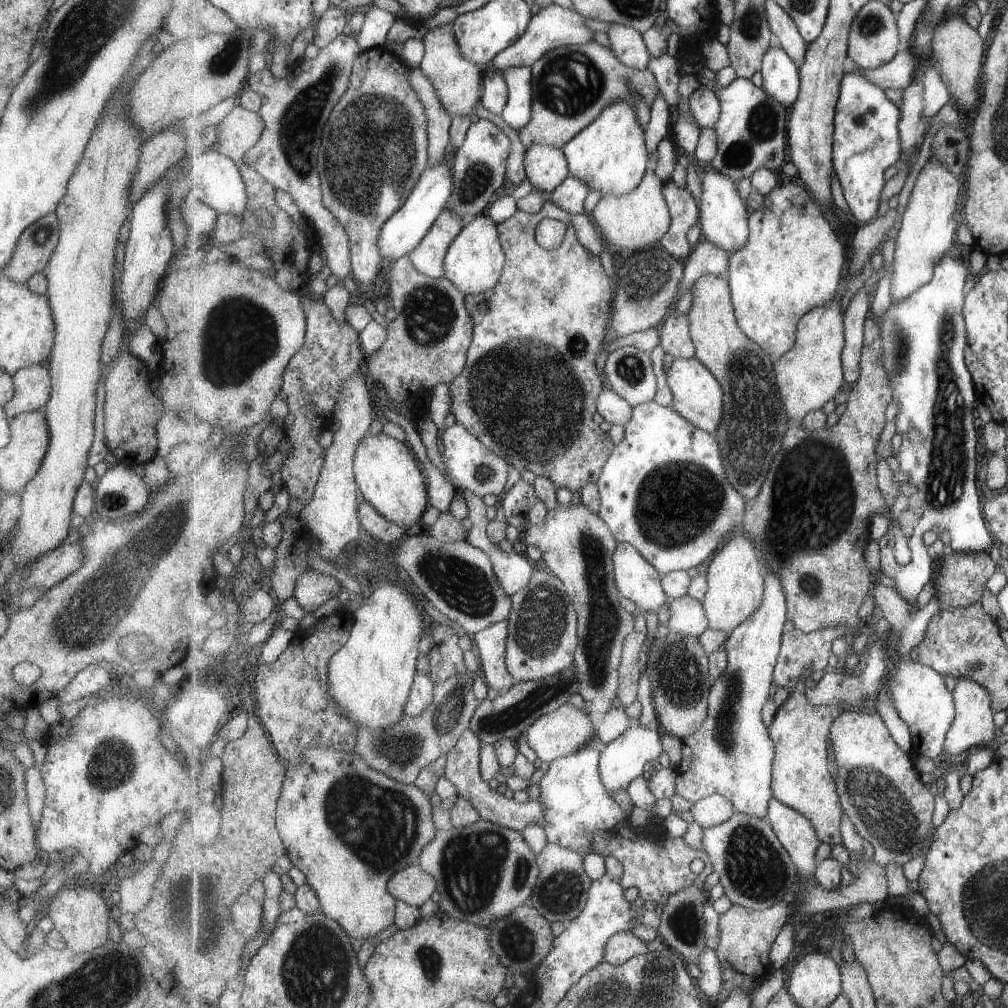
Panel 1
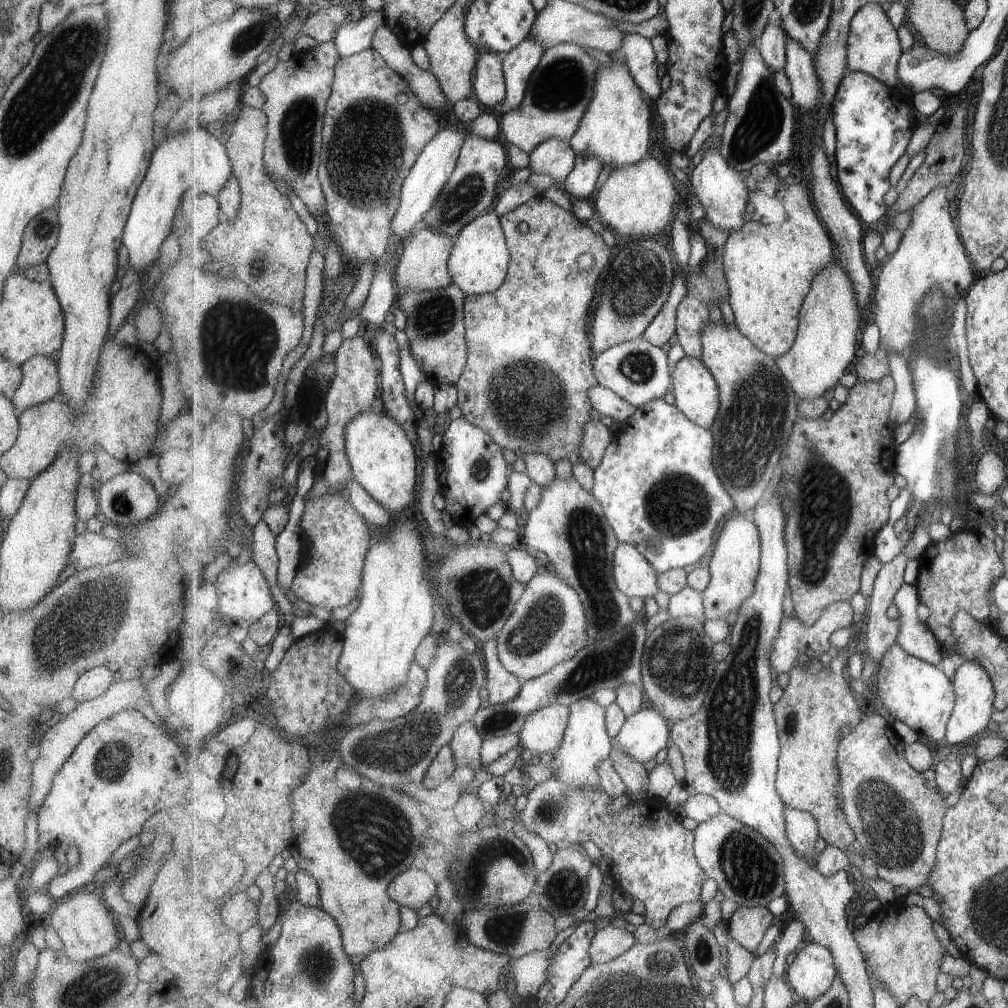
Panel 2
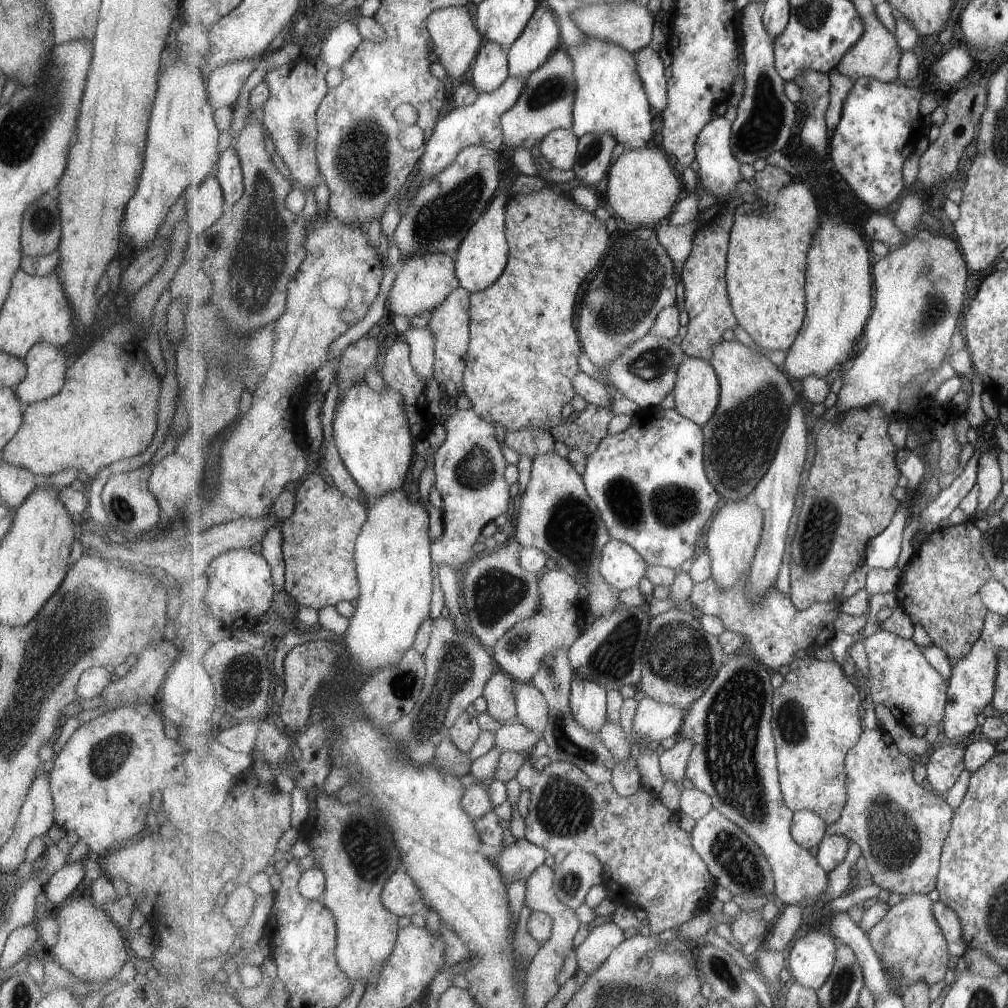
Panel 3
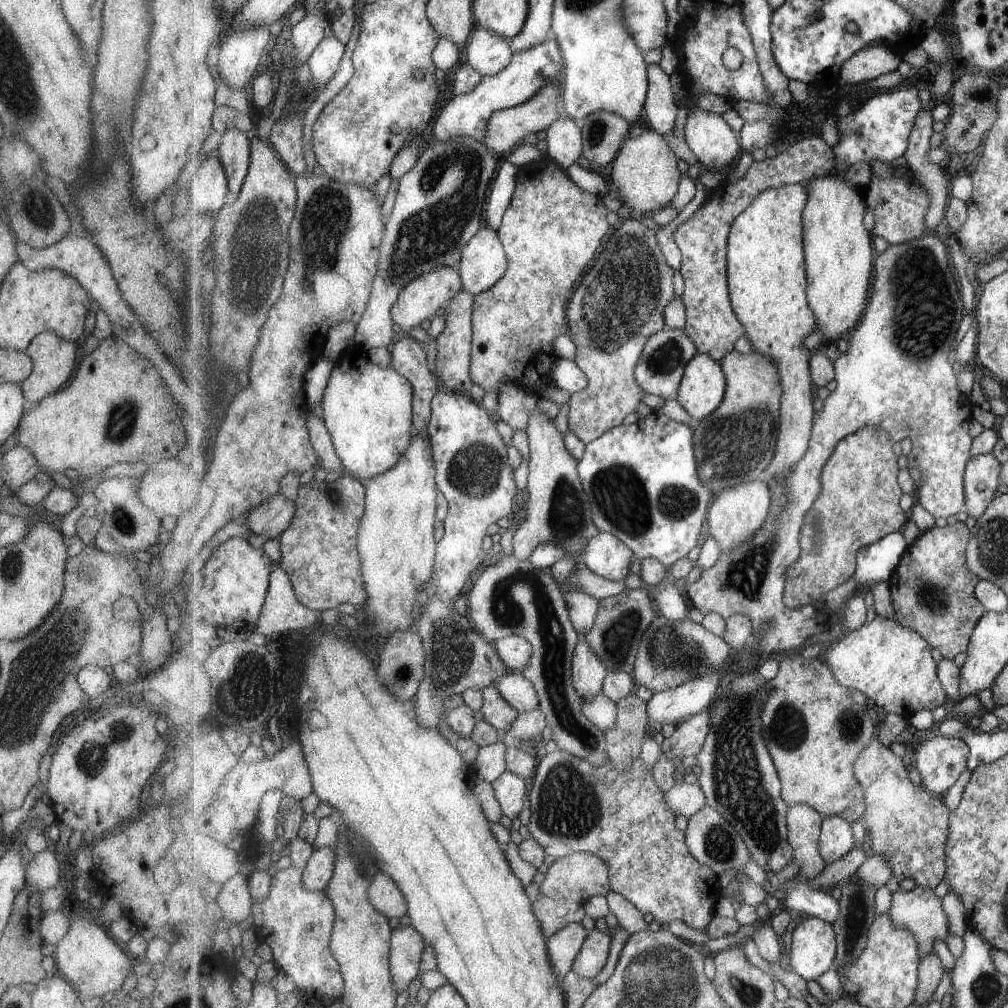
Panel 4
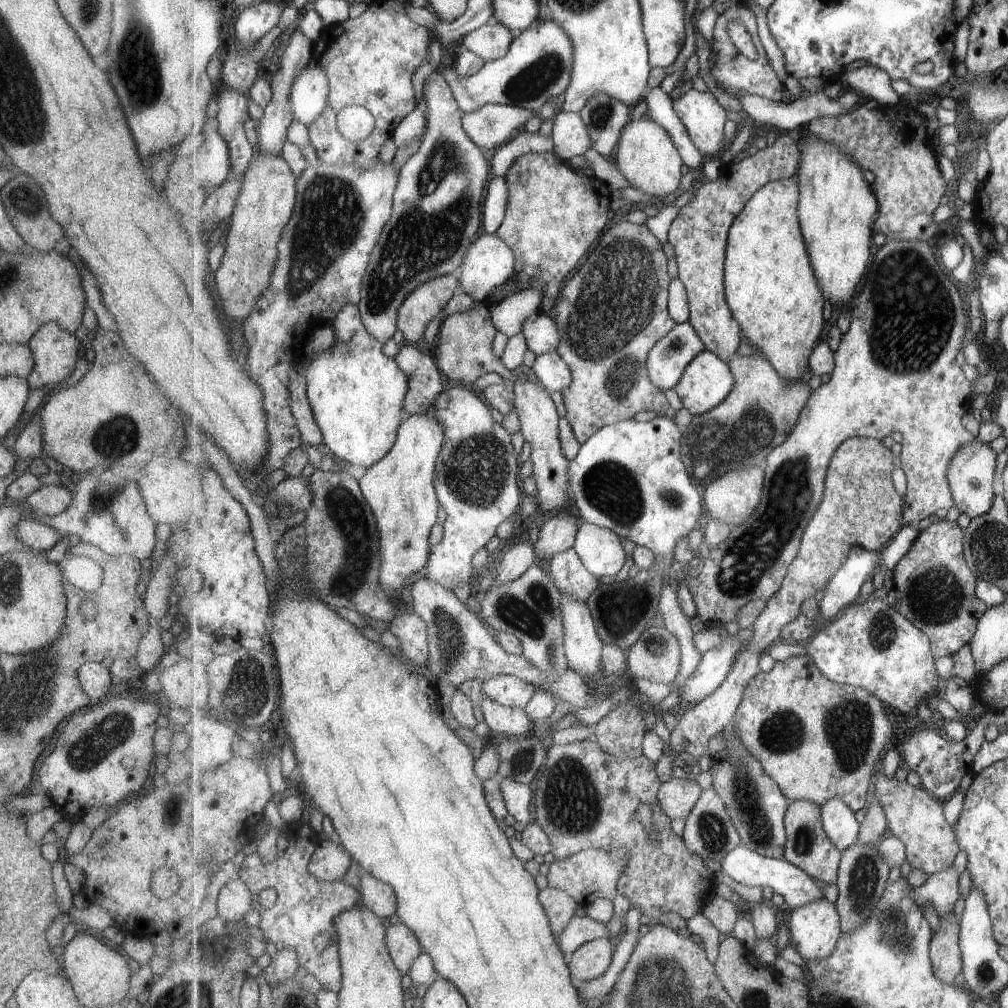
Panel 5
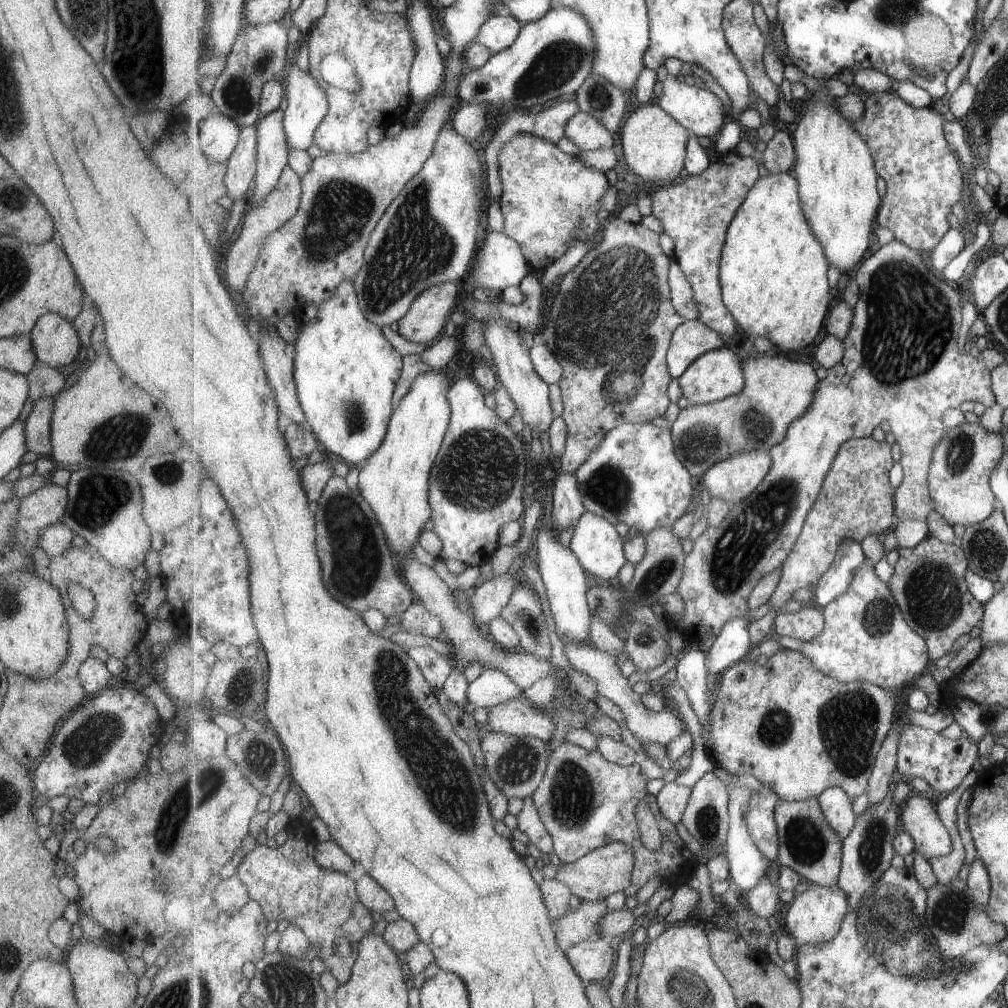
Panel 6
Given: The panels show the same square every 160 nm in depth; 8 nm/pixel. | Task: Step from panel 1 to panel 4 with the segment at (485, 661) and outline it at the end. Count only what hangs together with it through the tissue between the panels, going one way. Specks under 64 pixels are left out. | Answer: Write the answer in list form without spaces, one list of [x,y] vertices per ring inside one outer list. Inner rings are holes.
[[[497,682],[483,690],[481,711],[483,720],[501,732],[505,732],[520,716],[520,712],[502,696]]]

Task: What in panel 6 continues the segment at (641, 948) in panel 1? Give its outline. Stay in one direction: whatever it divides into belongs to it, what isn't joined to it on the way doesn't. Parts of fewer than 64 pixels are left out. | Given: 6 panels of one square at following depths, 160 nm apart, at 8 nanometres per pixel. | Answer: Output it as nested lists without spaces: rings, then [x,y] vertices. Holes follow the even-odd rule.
[[[589,937],[570,947],[566,954],[576,973],[589,983],[605,980],[615,966],[615,950],[609,937]]]

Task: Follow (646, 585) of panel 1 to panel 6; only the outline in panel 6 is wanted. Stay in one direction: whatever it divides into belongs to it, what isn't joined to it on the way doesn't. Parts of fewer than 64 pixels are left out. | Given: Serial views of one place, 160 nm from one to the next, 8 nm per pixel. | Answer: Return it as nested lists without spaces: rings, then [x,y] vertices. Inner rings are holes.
[[[586,511],[578,520],[575,527],[570,547],[579,557],[585,570],[599,576],[599,578],[603,578],[603,580],[610,580],[612,583],[617,582],[621,568],[628,561],[624,549],[625,538],[619,536],[619,532],[617,532],[617,528],[615,528],[612,522],[598,517],[589,511]]]

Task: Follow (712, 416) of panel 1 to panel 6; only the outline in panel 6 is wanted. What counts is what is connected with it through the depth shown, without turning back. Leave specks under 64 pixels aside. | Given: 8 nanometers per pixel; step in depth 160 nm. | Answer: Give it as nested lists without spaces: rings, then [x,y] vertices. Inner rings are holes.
[[[721,347],[699,357],[678,379],[683,396],[689,405],[704,405],[739,394],[746,385],[744,366],[739,355],[733,354],[728,347]]]

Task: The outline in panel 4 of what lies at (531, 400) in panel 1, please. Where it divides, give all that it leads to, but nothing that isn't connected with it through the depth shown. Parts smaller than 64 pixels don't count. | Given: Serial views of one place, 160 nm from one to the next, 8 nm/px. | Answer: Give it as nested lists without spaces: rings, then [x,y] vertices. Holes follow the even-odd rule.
[[[547,157],[521,167],[520,177],[513,200],[509,205],[509,210],[505,212],[502,225],[498,230],[501,240],[504,242],[506,253],[508,254],[509,264],[507,272],[496,285],[493,285],[491,288],[488,288],[478,295],[474,295],[474,313],[472,316],[474,335],[472,340],[471,368],[472,381],[474,384],[478,384],[485,392],[496,391],[497,396],[499,396],[499,393],[505,391],[510,385],[526,387],[529,390],[533,390],[535,394],[543,393],[553,386],[553,384],[551,384],[552,370],[556,365],[556,360],[559,358],[555,351],[555,341],[559,335],[567,335],[570,332],[570,324],[567,322],[567,302],[569,302],[571,296],[573,296],[573,286],[575,286],[577,278],[583,276],[583,272],[591,266],[591,260],[593,260],[595,252],[599,250],[599,246],[604,244],[603,238],[606,238],[609,235],[609,230],[611,230],[611,224],[609,224],[609,220],[607,220],[609,211],[610,210],[607,210],[607,206],[605,206],[605,202],[603,202],[603,197],[584,192],[577,184],[575,184],[575,182],[571,182],[571,178],[567,176],[565,169],[563,169],[557,161]]]

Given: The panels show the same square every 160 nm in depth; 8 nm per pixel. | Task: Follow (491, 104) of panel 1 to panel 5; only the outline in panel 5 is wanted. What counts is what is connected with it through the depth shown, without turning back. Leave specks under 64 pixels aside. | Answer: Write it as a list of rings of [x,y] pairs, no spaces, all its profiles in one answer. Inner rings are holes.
[[[490,20],[462,39],[462,48],[473,51],[485,62],[504,57],[515,39],[515,33],[499,20]]]

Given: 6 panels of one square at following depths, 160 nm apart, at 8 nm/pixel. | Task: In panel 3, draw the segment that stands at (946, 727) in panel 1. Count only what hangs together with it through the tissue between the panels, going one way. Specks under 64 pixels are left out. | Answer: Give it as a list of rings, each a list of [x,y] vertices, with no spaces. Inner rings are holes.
[[[879,628],[863,640],[869,662],[867,691],[876,704],[883,704],[908,728],[917,725],[942,727],[948,705],[949,680],[929,662],[912,639]]]

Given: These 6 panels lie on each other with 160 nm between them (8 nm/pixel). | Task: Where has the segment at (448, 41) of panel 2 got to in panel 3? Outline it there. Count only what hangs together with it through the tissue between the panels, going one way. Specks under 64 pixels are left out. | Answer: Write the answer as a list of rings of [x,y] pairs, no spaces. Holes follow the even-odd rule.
[[[467,6],[445,7],[432,12],[428,27],[432,36],[433,54],[438,56],[439,62],[446,66],[448,76],[463,78],[471,70],[471,66],[474,66],[473,60],[477,58],[477,53],[485,42]]]

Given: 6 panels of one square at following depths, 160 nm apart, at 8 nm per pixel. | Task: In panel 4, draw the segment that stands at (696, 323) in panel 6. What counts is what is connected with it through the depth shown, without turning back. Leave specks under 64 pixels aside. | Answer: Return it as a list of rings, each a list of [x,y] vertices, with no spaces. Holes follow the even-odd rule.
[[[666,326],[647,341],[647,350],[636,366],[637,382],[647,394],[661,396],[664,400],[677,399],[686,366],[698,353],[696,342],[685,329],[675,330]]]

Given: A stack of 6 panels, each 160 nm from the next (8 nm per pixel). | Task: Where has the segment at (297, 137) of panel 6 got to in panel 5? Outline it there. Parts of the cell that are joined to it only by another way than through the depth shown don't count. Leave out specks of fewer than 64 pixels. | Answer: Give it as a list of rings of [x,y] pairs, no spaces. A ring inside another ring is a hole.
[[[314,58],[292,88],[295,118],[309,128],[325,112],[329,97],[330,80],[326,65]]]

